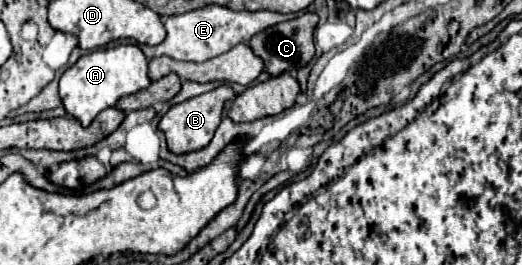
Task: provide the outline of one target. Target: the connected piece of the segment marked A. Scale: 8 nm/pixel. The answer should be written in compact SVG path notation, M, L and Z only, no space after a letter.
M118 44L80 56L78 62L60 76L58 94L66 112L80 120L82 126L88 126L98 116L98 112L114 106L122 96L136 94L148 86L148 60L142 50L134 44Z

